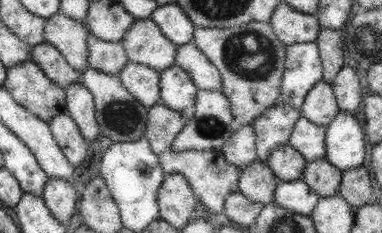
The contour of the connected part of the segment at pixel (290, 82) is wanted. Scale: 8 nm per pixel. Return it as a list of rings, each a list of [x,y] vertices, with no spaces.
[[[315,42],[285,46],[280,82],[282,102],[299,112],[305,94],[319,81],[322,81],[322,65]]]

